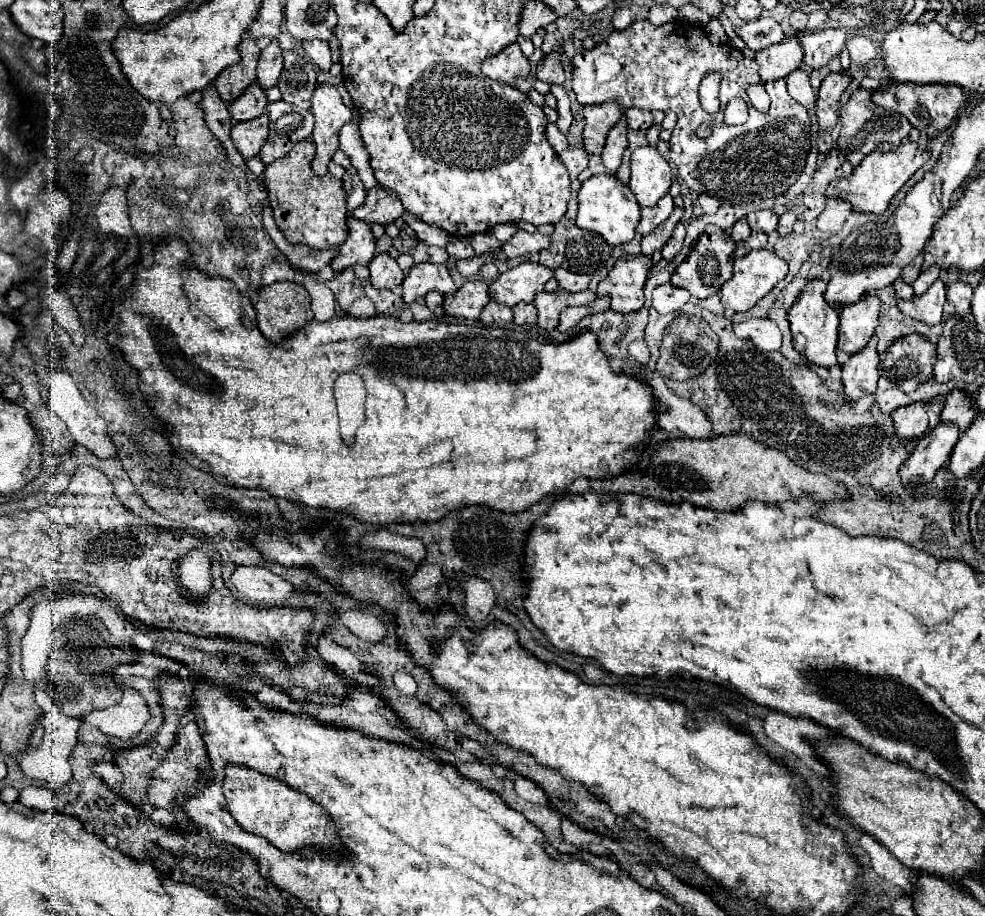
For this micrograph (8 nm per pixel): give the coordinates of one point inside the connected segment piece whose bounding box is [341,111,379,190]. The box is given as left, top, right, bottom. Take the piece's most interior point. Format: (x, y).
(351, 143)

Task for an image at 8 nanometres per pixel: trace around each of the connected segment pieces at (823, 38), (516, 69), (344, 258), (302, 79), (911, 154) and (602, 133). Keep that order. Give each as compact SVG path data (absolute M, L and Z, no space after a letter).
M825 29L815 33L797 33L795 37L803 47L803 63L811 69L819 69L827 65L831 57L841 53L847 33L843 29Z
M513 43L505 51L485 59L481 69L493 81L499 81L511 87L519 87L527 79L531 65L529 65L529 59L521 53L519 45Z
M349 217L347 225L349 225L349 237L339 247L337 257L331 261L331 267L335 271L345 271L357 263L367 265L375 255L375 237L371 233L371 227L355 217Z
M285 51L283 57L285 65L277 83L283 99L299 109L311 109L311 95L317 87L317 73L313 65L293 51Z
M907 141L901 145L879 145L873 153L869 153L859 167L847 177L847 179L835 179L829 189L827 195L829 197L841 197L845 201L849 201L853 205L853 211L863 211L863 213L875 213L881 215L887 207L891 197L907 183L907 179L925 165L925 161L929 159L931 151L925 145Z
M617 103L583 107L583 117L585 117L585 129L583 129L585 151L591 155L601 155L609 129L621 117L621 107Z

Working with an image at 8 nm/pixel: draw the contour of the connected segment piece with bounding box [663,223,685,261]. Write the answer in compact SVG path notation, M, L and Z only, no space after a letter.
M679 223L679 225L675 227L675 231L673 231L673 237L671 237L671 239L665 243L665 247L663 247L663 257L665 257L667 261L671 261L671 259L681 251L683 239L685 239L685 225Z

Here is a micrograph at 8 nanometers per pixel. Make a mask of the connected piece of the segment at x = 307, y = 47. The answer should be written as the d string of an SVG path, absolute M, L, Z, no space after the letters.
M309 39L309 41L303 41L301 47L309 55L311 63L315 63L321 71L329 71L329 67L331 67L331 49L329 49L327 41Z

